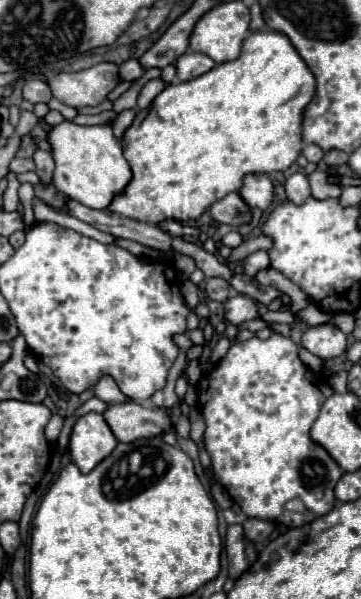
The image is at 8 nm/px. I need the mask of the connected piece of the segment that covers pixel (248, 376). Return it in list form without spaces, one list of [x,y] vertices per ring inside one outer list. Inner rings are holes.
[[[273,332],[267,340],[233,342],[225,358],[199,382],[197,396],[205,420],[205,450],[211,456],[215,478],[241,506],[243,514],[285,526],[301,526],[333,508],[333,488],[343,470],[309,436],[333,388],[301,362],[299,348],[291,338]]]

